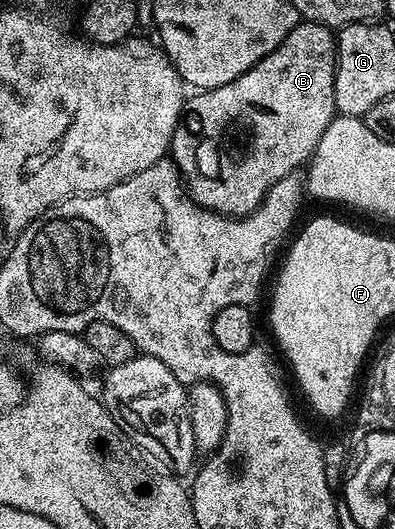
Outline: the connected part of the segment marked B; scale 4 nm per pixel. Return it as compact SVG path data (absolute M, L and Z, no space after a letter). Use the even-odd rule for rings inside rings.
M301 21L298 22L297 27L287 35L285 40L270 55L260 59L247 73L235 77L235 81L227 81L227 85L201 89L196 93L190 94L185 101L185 114L177 123L171 144L171 158L176 163L178 169L180 169L181 178L189 194L197 200L202 208L230 217L249 215L256 207L260 207L266 195L268 195L269 190L274 185L279 181L283 181L283 177L294 174L298 170L296 167L304 168L308 164L309 160L313 157L313 150L317 148L319 139L323 137L323 133L327 129L327 125L331 125L334 115L338 114L338 109L335 105L336 72L337 40L334 32L321 23Z

